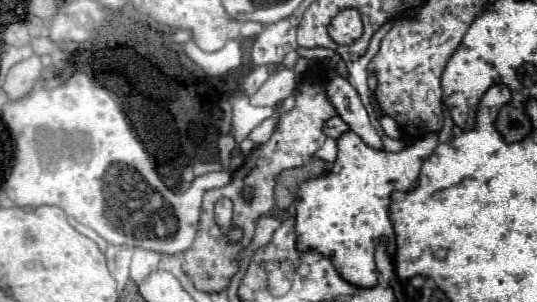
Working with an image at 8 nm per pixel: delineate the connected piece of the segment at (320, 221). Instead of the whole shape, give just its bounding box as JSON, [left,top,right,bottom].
[295,130,437,286]

